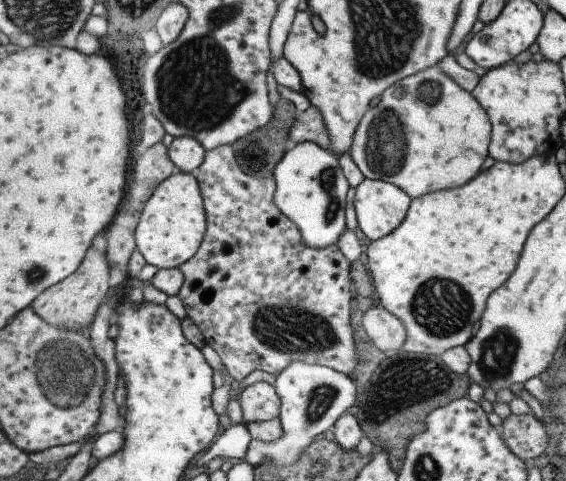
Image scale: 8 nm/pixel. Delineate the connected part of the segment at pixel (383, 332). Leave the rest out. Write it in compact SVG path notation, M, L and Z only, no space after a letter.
M378 305L363 312L362 328L373 342L374 346L382 352L400 352L404 345L404 326L396 315L388 312Z

